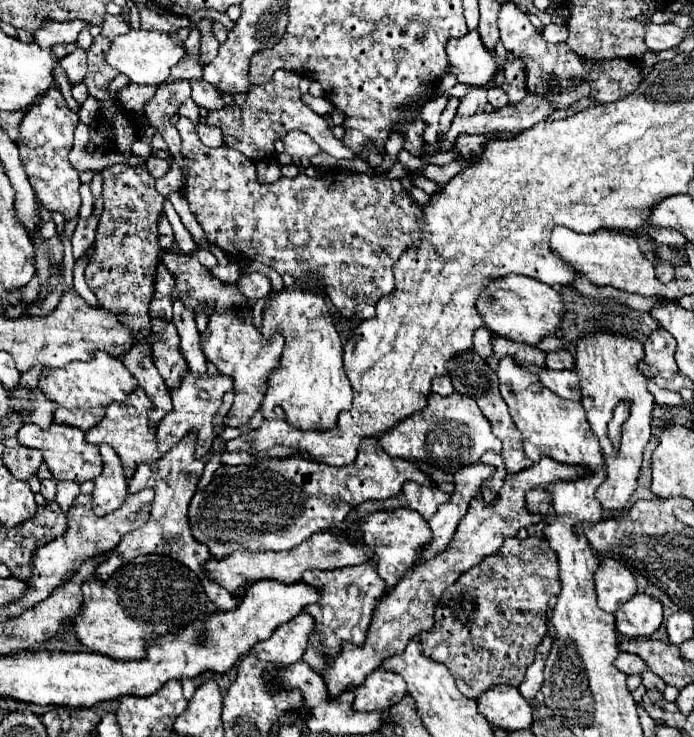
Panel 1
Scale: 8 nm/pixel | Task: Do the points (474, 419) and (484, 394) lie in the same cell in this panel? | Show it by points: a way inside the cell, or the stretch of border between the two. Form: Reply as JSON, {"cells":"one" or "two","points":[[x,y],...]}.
{"cells":"two","points":[[455,391],[470,395],[477,402],[483,415],[489,419],[493,433],[502,443],[501,453]]}

